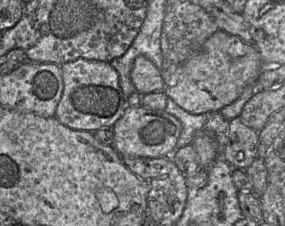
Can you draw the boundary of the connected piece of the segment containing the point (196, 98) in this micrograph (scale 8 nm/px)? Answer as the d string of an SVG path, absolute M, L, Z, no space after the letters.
M219 29L204 42L195 55L176 69L164 91L167 97L191 114L219 112L234 102L247 87L255 84L263 69L264 63L254 44Z

